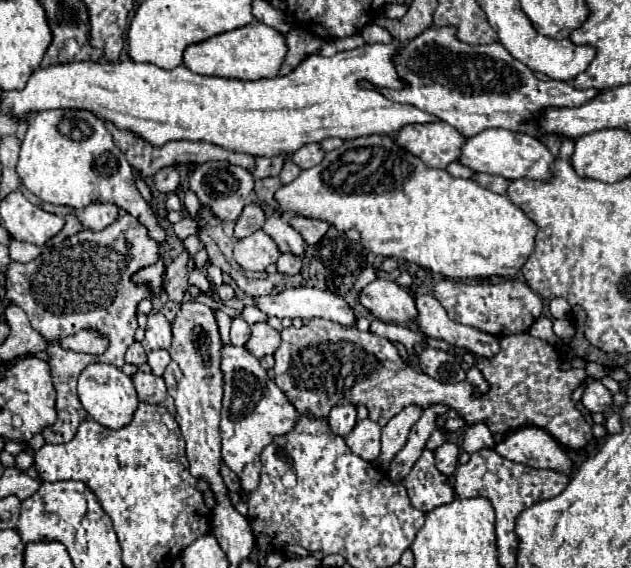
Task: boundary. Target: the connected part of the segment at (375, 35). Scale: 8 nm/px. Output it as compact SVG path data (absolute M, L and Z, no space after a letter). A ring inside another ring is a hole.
M373 23L367 25L361 32L367 44L382 43L388 44L393 40L390 33L383 27Z

